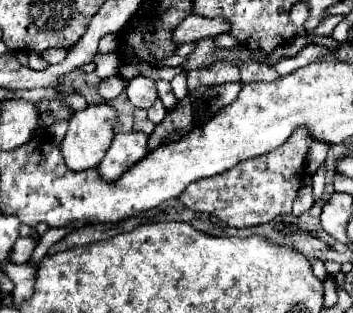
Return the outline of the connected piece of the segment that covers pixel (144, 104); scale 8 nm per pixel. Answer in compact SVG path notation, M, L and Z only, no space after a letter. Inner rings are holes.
M146 76L132 78L128 88L126 88L126 94L128 94L128 100L136 108L144 108L144 110L148 110L158 100L156 82L152 78L146 78Z

